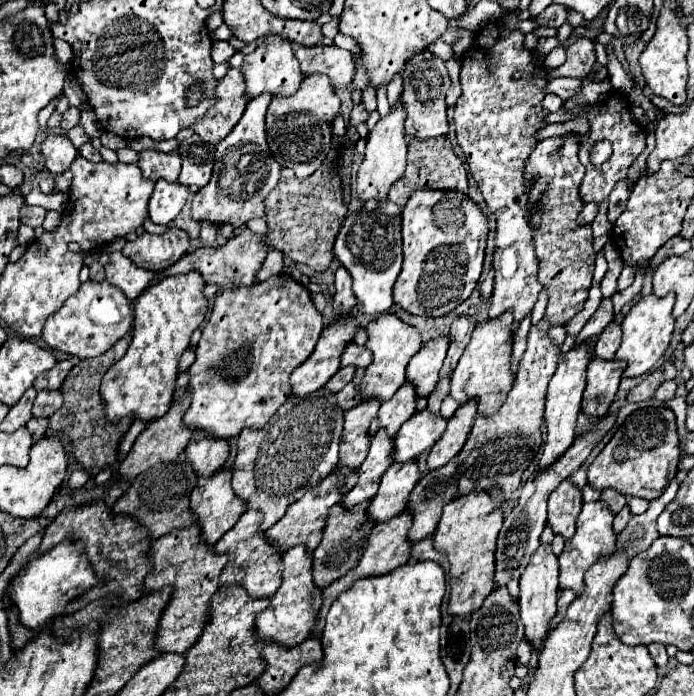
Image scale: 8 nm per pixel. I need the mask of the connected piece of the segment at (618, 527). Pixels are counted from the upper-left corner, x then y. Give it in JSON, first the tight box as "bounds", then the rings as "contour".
{"bounds":[613,506,631,534],"contour":[[[625,506],[625,508],[615,516],[615,520],[613,520],[613,530],[615,530],[615,534],[619,534],[619,532],[627,526],[629,518],[631,518],[631,512],[629,512],[629,506]]]}

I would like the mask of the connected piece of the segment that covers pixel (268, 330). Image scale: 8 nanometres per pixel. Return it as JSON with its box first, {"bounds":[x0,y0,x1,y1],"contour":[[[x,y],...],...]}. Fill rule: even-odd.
{"bounds":[183,274,323,440],"contour":[[[287,274],[271,276],[253,286],[239,286],[237,292],[223,290],[215,298],[213,314],[203,328],[197,346],[197,358],[189,366],[189,384],[193,400],[183,416],[183,424],[193,430],[203,430],[217,440],[237,438],[243,428],[259,430],[277,412],[277,408],[291,396],[289,374],[295,366],[305,362],[313,352],[323,330],[321,312],[311,302],[309,290]]]}

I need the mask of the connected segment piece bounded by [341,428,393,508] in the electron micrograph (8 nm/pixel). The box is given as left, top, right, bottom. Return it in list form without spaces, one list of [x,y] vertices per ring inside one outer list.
[[[379,428],[377,434],[371,438],[367,458],[359,468],[359,480],[353,486],[353,490],[349,490],[345,498],[341,498],[341,506],[345,508],[357,506],[375,496],[381,474],[391,466],[391,450],[393,450],[393,438],[383,428]]]

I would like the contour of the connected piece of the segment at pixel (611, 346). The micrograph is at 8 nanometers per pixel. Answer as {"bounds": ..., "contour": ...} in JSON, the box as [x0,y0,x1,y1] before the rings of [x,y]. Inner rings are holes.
{"bounds":[595,322,621,360],"contour":[[[611,322],[603,328],[603,332],[597,336],[597,344],[595,344],[595,356],[603,358],[603,360],[613,360],[615,352],[619,348],[621,342],[621,326]]]}

